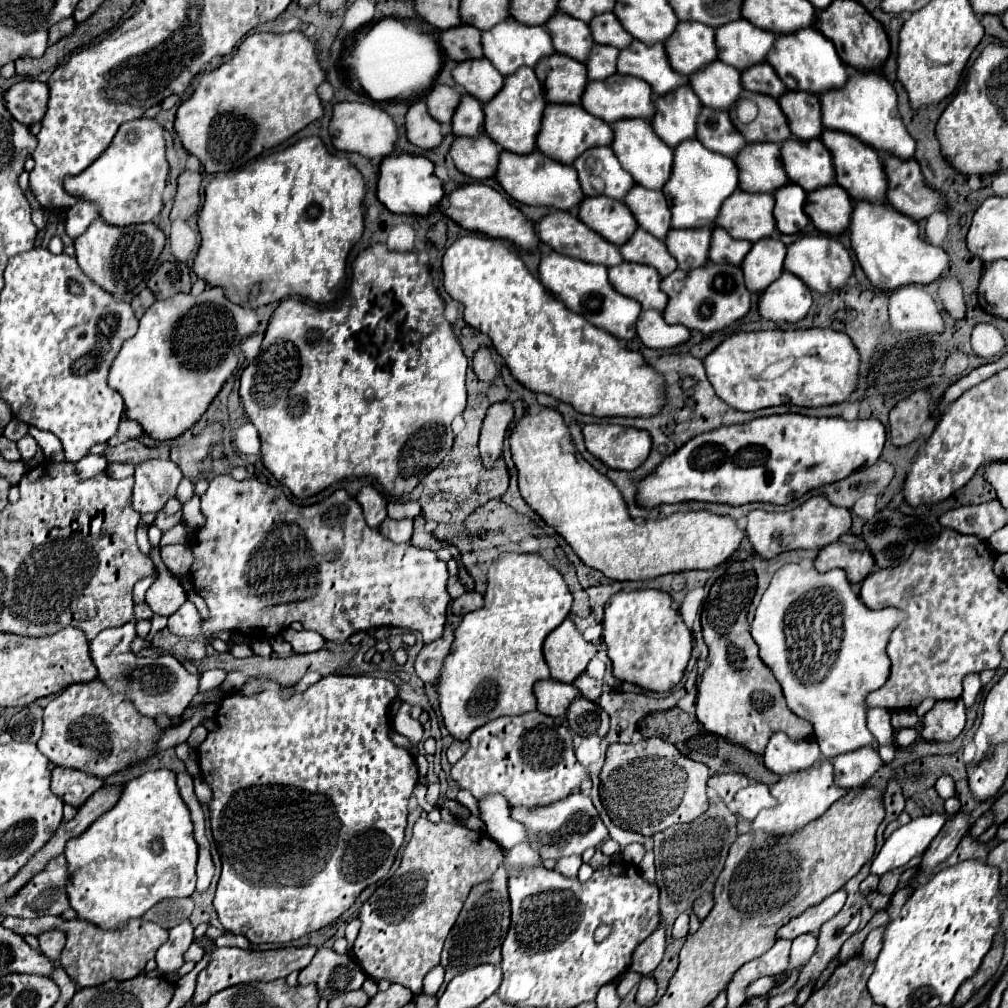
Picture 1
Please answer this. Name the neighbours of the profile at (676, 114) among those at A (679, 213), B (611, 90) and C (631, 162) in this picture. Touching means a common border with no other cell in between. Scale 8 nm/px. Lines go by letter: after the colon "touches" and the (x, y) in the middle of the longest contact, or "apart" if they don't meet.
A: touches (684, 141)
B: touches (655, 109)
C: touches (660, 136)

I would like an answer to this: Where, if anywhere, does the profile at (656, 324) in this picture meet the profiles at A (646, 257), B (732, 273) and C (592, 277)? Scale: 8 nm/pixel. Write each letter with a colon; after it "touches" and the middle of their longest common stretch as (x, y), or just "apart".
A: apart
B: touches (675, 323)
C: touches (636, 322)

